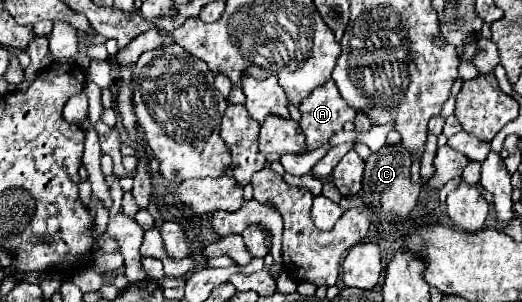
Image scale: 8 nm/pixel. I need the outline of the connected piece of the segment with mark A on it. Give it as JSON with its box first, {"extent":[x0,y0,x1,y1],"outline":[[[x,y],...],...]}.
{"extent":[300,81,356,151],"outline":[[[334,81],[318,87],[300,103],[300,129],[306,135],[306,151],[328,147],[330,137],[342,131],[346,121],[352,121],[356,111],[346,105]]]}

